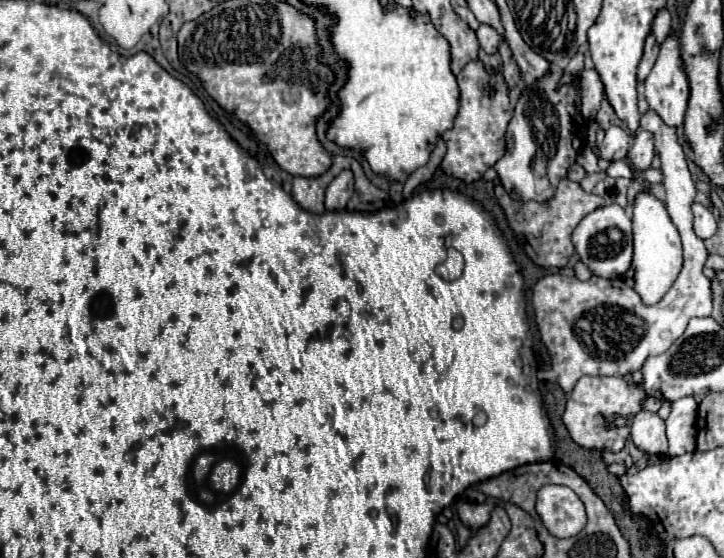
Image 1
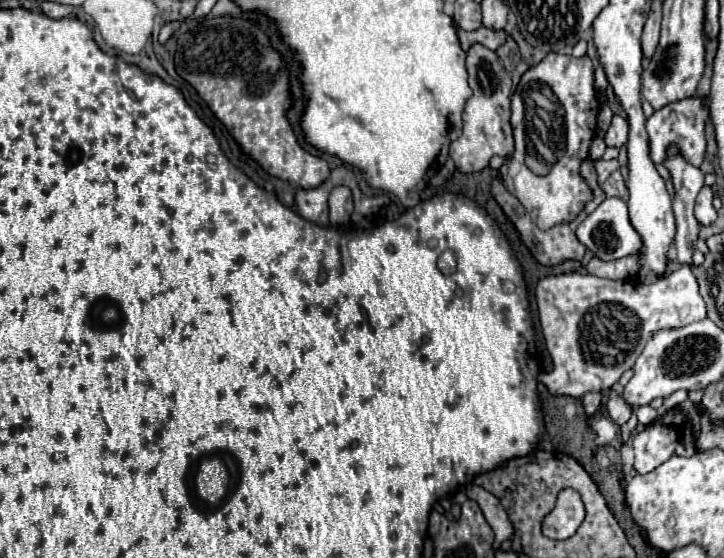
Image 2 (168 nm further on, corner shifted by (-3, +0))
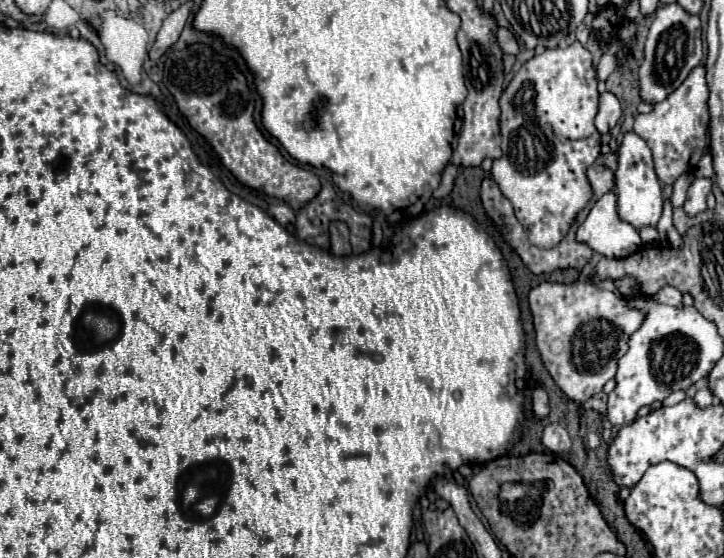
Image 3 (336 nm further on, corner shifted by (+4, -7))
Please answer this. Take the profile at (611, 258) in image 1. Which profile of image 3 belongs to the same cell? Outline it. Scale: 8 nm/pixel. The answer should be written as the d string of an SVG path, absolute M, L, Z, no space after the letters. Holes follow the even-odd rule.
M605 193L593 205L577 229L577 241L611 259L629 257L643 247L637 229L619 219L615 193Z

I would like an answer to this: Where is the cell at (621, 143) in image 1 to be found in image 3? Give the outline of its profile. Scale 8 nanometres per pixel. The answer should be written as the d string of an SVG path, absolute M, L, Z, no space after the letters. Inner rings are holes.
M603 93L599 97L599 113L595 117L595 127L601 135L607 135L621 119L621 107L613 93Z

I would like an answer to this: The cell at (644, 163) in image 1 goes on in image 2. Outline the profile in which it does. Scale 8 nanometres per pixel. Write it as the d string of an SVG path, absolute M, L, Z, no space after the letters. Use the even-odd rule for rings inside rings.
M690 96L672 104L666 104L664 108L656 110L648 120L646 120L646 130L650 136L650 156L656 164L664 164L668 156L670 146L678 146L680 154L692 164L700 166L706 156L706 136L704 136L704 124L708 120L708 108L706 108L706 98Z

